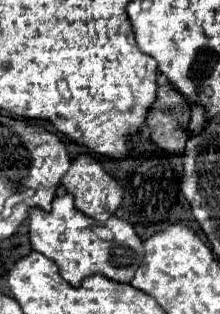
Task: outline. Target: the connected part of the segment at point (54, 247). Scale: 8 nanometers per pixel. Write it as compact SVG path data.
M69 193L57 195L53 199L51 211L35 209L35 207L29 211L31 249L49 257L59 267L61 277L67 283L71 283L73 287L79 287L85 277L95 275L95 273L101 273L119 283L129 283L135 269L139 267L139 259L143 259L141 239L137 237L131 223L127 223L115 215L111 215L109 221L105 223L105 227L109 227L113 233L111 241L99 239L93 231L95 225L97 223L91 217L87 217L75 209L73 195L69 195Z

